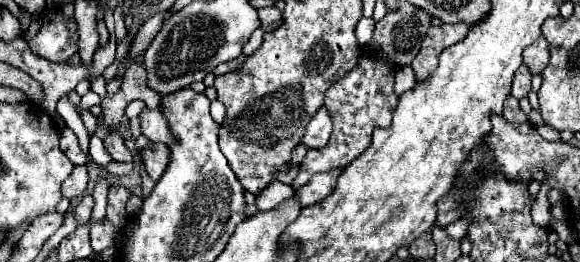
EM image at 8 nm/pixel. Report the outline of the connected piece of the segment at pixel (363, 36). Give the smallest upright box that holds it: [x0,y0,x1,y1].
[356,17,374,45]

